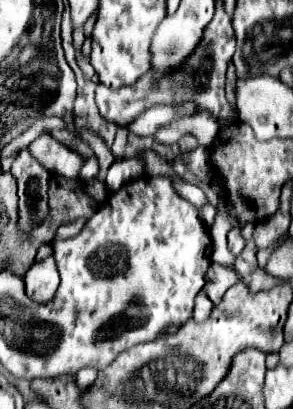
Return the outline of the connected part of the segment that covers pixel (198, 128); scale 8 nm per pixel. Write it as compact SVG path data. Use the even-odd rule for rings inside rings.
M208 112L197 113L171 122L157 130L155 138L162 144L172 144L186 134L197 137L198 144L208 146L210 140L214 140L216 132L220 130L220 124L216 118Z

